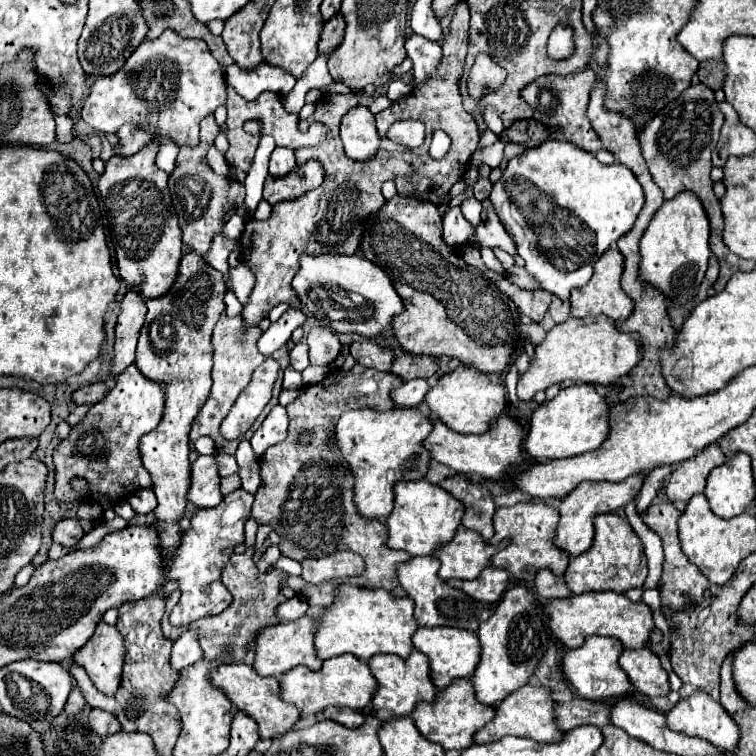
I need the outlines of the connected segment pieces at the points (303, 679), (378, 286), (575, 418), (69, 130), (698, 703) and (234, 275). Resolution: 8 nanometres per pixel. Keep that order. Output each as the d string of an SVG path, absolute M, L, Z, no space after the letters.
M339 655L335 659L327 659L327 661L323 661L323 667L319 671L311 671L309 667L299 665L295 669L287 671L279 683L281 683L283 701L297 705L301 709L301 717L311 717L329 705L361 711L371 703L371 699L377 691L377 681L375 681L369 665L361 659L357 659L355 655Z
M303 255L293 287L307 311L337 333L359 333L367 339L383 337L393 327L393 319L405 311L403 299L389 275L363 255Z
M575 383L567 389L561 389L559 395L551 401L545 401L531 417L531 427L529 435L525 441L525 451L533 459L565 459L565 457L575 457L587 451L597 449L605 439L609 437L609 405L603 395L597 393L595 385L591 383Z
M55 115L56 140L60 143L69 143L73 140L73 122L67 116Z
M697 689L687 699L681 699L665 717L667 717L667 725L673 731L679 731L679 733L685 733L691 737L703 737L723 751L733 751L741 739L739 725L733 723L731 715L727 715L727 711L723 711L723 705L719 701L711 699L711 695L707 695L701 689Z
M241 263L237 269L229 269L229 277L231 277L231 289L233 293L237 295L237 299L241 301L241 305L247 305L247 299L253 291L253 285L255 285L255 275L253 271Z

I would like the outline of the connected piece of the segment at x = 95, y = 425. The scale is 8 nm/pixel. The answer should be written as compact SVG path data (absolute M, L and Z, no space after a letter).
M137 365L127 367L127 371L123 371L117 377L117 383L115 383L113 391L109 391L103 401L91 405L85 419L79 425L75 425L71 429L71 435L65 441L61 441L57 445L57 449L53 451L55 473L57 473L57 477L55 477L55 497L59 501L73 501L75 497L85 497L85 495L77 495L75 491L71 491L69 481L73 479L73 475L83 477L83 479L89 481L93 497L107 495L113 501L115 499L127 499L133 491L143 489L143 487L151 487L151 477L147 475L147 469L141 463L139 441L141 441L143 435L151 433L159 425L159 421L163 417L163 403L165 403L165 387L161 383L157 383L157 381L147 379L137 369Z

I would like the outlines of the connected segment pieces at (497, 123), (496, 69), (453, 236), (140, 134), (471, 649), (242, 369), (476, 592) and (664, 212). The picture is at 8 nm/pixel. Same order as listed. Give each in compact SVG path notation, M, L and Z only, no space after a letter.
M487 107L487 109L485 109L485 115L483 115L483 119L485 119L487 127L489 127L493 133L497 133L497 135L501 135L501 133L503 133L505 125L503 125L503 121L499 119L499 115L497 115L497 113L495 113L491 107Z
M479 53L468 76L468 92L471 97L483 97L485 91L497 91L503 85L505 77L507 71L503 67L499 67L490 55Z
M455 207L443 215L443 241L447 247L457 249L459 245L467 243L467 239L475 233L475 227L467 223L461 209Z
M127 123L123 125L119 131L117 131L119 139L121 139L121 147L115 147L115 153L117 155L133 155L135 151L143 149L147 143L151 143L153 139L153 133L149 129L143 129L143 127L137 127L133 123Z
M419 627L417 633L413 635L413 645L421 653L429 657L431 663L431 673L435 679L437 689L445 689L453 683L457 677L471 677L475 673L475 667L479 665L479 655L481 655L481 645L479 637L475 631L459 629L459 627Z
M225 313L221 315L221 319L215 325L213 337L211 337L211 345L213 345L213 387L211 393L207 397L207 401L203 403L203 409L199 411L199 415L193 421L193 429L195 433L189 435L191 445L199 439L199 437L211 437L219 449L219 453L227 453L227 455L235 455L237 445L241 443L241 439L235 441L227 441L221 437L219 433L219 425L225 419L225 415L229 413L231 405L235 403L235 399L239 397L239 393L247 387L247 383L251 381L253 371L267 359L265 355L261 355L257 351L257 339L261 337L261 329L259 327L247 327L245 333L239 333L239 315L237 317L227 317Z
M485 567L481 575L473 581L447 581L451 587L457 587L465 591L469 597L481 601L481 603L495 603L501 599L501 595L507 591L509 585L509 575L501 567Z
M681 191L673 199L667 199L661 205L661 209L655 213L655 217L651 219L649 227L645 229L639 251L641 251L639 277L643 281L647 281L649 285L653 285L659 291L663 291L663 295L669 301L677 301L679 305L691 301L697 295L697 289L699 289L699 285L701 285L701 281L705 277L707 259L711 255L711 249L709 249L709 219L707 219L707 213L703 209L701 199L693 191Z

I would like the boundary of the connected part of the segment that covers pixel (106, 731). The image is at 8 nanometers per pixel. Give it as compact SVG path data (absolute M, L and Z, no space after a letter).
M91 709L89 725L101 739L107 737L107 735L115 735L121 729L115 715L111 715L111 713L103 711L103 709Z

